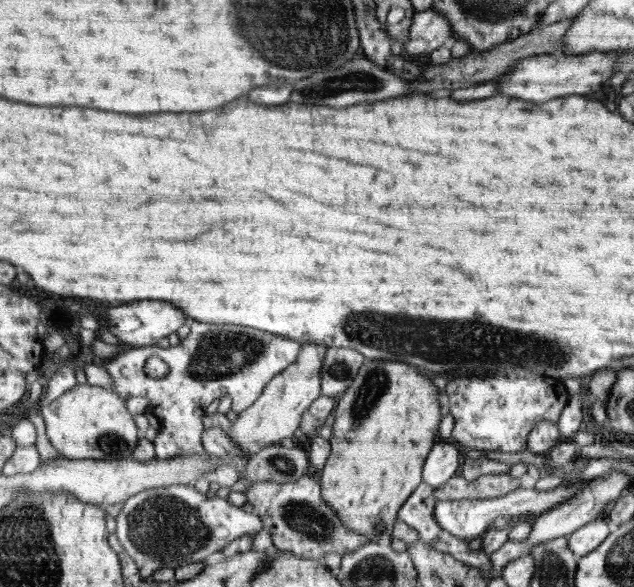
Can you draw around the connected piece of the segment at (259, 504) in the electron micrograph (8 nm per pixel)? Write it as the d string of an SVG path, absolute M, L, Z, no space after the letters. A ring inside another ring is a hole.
M303 475L284 485L279 482L255 482L244 492L254 513L261 517L263 526L269 528L274 548L295 553L299 557L322 560L325 552L344 555L369 542L369 536L349 532L339 516L321 498L321 484L317 476Z

